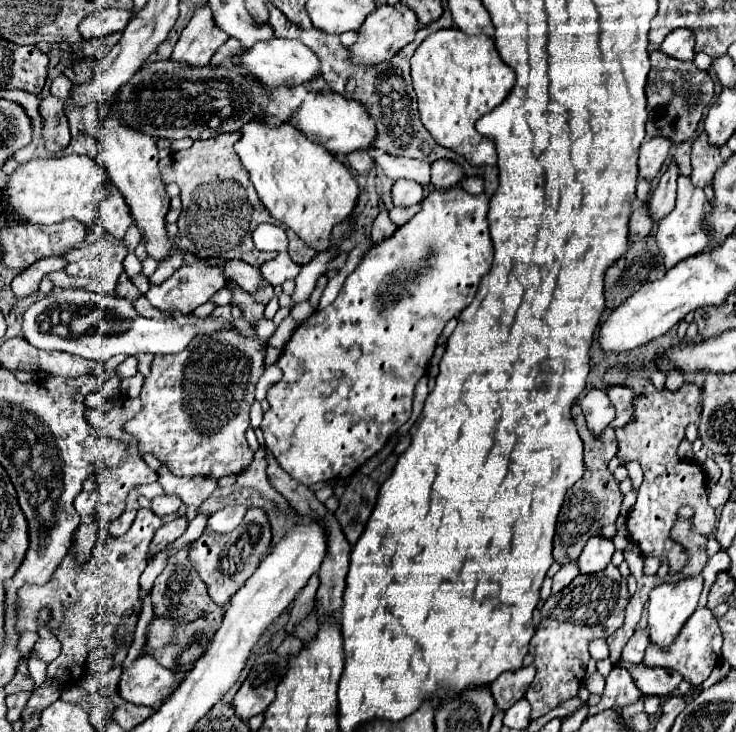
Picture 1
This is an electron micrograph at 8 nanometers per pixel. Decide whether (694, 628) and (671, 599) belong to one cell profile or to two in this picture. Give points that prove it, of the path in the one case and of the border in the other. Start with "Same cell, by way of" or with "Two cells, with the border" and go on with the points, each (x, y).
Two cells, with the border (650, 644), (653, 644), (656, 648), (668, 648), (675, 641), (675, 638), (679, 636), (681, 629), (689, 620), (689, 617), (698, 609), (698, 606)

